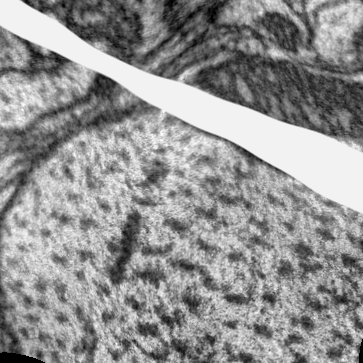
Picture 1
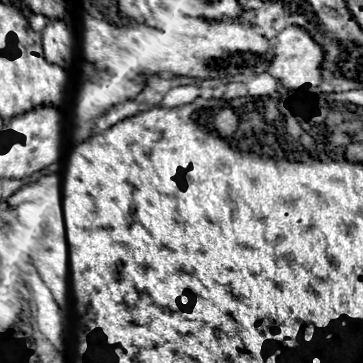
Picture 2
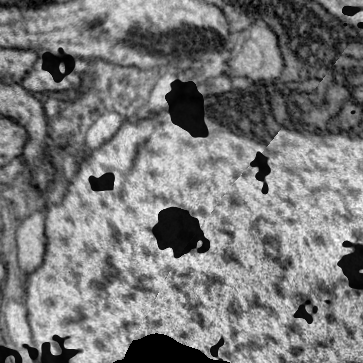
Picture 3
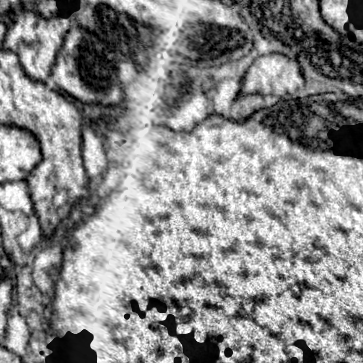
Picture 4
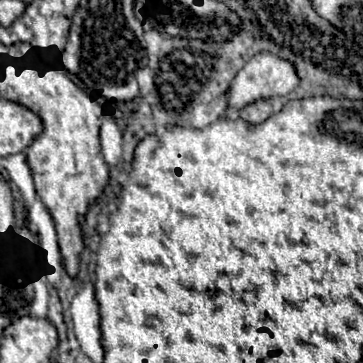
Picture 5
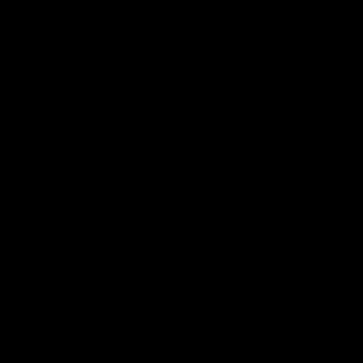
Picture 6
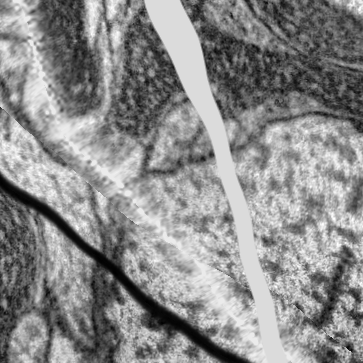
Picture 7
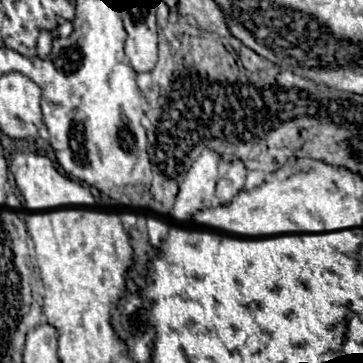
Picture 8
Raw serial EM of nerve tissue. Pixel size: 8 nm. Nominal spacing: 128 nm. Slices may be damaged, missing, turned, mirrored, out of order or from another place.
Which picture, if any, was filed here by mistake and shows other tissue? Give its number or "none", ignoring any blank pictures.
none

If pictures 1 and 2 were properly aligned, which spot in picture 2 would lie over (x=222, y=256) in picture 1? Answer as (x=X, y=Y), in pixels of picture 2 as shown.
(x=227, y=269)

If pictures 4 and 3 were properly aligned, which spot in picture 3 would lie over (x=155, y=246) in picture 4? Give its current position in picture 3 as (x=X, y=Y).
(x=139, y=253)

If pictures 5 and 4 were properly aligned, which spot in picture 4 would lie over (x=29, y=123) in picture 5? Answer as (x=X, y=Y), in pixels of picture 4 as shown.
(x=17, y=152)

